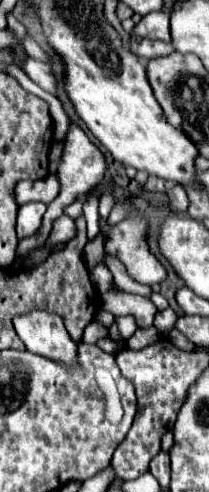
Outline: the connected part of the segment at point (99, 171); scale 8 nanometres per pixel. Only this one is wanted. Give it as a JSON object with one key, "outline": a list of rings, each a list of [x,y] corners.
{"outline":[[[71,123],[71,129],[69,129],[67,139],[65,139],[63,159],[61,159],[59,171],[57,171],[59,181],[61,181],[61,193],[59,193],[57,199],[51,201],[51,205],[47,207],[47,213],[45,213],[45,217],[43,217],[43,227],[41,227],[39,235],[33,235],[33,239],[21,239],[21,241],[19,241],[19,247],[17,247],[17,253],[27,253],[29,249],[33,249],[33,247],[37,247],[37,245],[43,245],[43,243],[47,241],[47,235],[51,233],[53,221],[55,221],[57,217],[61,217],[63,209],[65,209],[67,205],[71,205],[71,203],[77,199],[77,195],[91,191],[91,189],[103,179],[103,173],[105,173],[105,157],[103,157],[103,153],[89,141],[89,137],[85,135],[83,129],[79,129],[75,123]]]}

